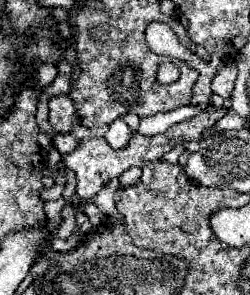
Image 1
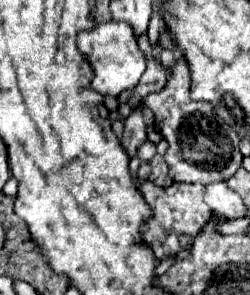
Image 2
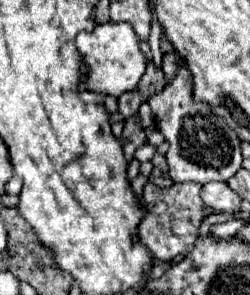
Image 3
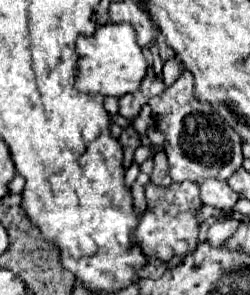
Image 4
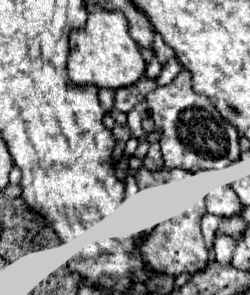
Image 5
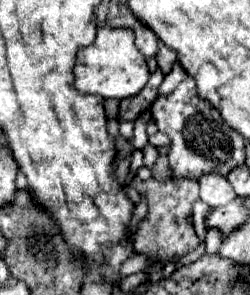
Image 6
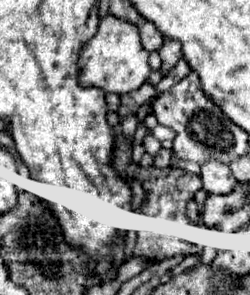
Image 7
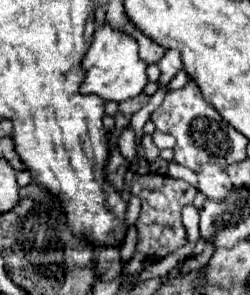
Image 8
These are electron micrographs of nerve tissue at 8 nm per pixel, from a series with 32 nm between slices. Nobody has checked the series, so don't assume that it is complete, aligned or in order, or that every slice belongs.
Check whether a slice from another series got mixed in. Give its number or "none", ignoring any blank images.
1

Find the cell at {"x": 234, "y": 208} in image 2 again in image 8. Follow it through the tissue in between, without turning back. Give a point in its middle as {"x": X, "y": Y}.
{"x": 215, "y": 182}

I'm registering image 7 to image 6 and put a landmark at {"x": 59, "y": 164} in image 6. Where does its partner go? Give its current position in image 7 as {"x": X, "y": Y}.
{"x": 61, "y": 156}

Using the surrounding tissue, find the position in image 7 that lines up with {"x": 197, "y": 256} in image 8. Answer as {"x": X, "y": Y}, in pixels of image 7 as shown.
{"x": 196, "y": 261}

